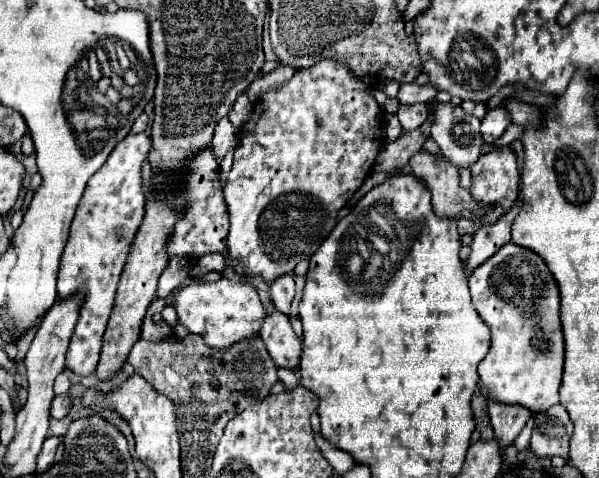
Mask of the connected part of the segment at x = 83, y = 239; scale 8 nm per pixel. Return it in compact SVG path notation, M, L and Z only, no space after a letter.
M131 134L127 140L119 142L99 172L95 172L95 176L91 176L87 182L87 190L79 202L79 212L75 212L75 220L71 222L71 236L67 240L59 268L57 296L65 300L69 296L83 294L77 326L71 336L65 360L65 366L79 376L89 376L97 368L103 332L113 308L117 284L131 252L135 234L145 216L141 164L149 150L151 142L145 134Z

